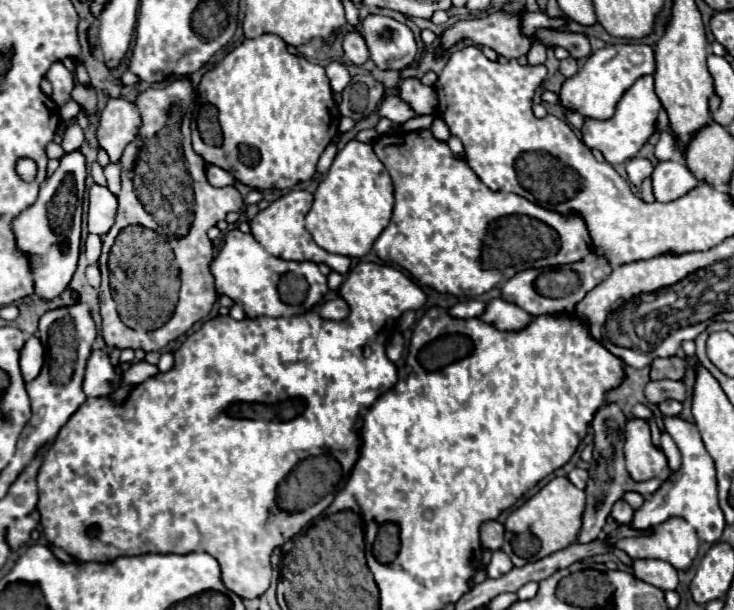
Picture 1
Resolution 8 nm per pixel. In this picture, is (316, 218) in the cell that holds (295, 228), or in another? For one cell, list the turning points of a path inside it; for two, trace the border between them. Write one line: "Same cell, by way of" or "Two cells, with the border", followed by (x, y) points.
Two cells, with the border (313, 193), (313, 206), (304, 220), (307, 231), (313, 236), (315, 243), (325, 249), (325, 251), (344, 255), (354, 260)

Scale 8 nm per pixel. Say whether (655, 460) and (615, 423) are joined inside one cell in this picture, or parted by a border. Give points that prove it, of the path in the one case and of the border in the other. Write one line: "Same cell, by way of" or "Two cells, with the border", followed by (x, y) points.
Two cells, with the border (629, 420), (626, 424), (626, 441), (624, 446), (626, 468), (629, 475), (638, 482), (649, 482), (660, 476), (665, 477)

